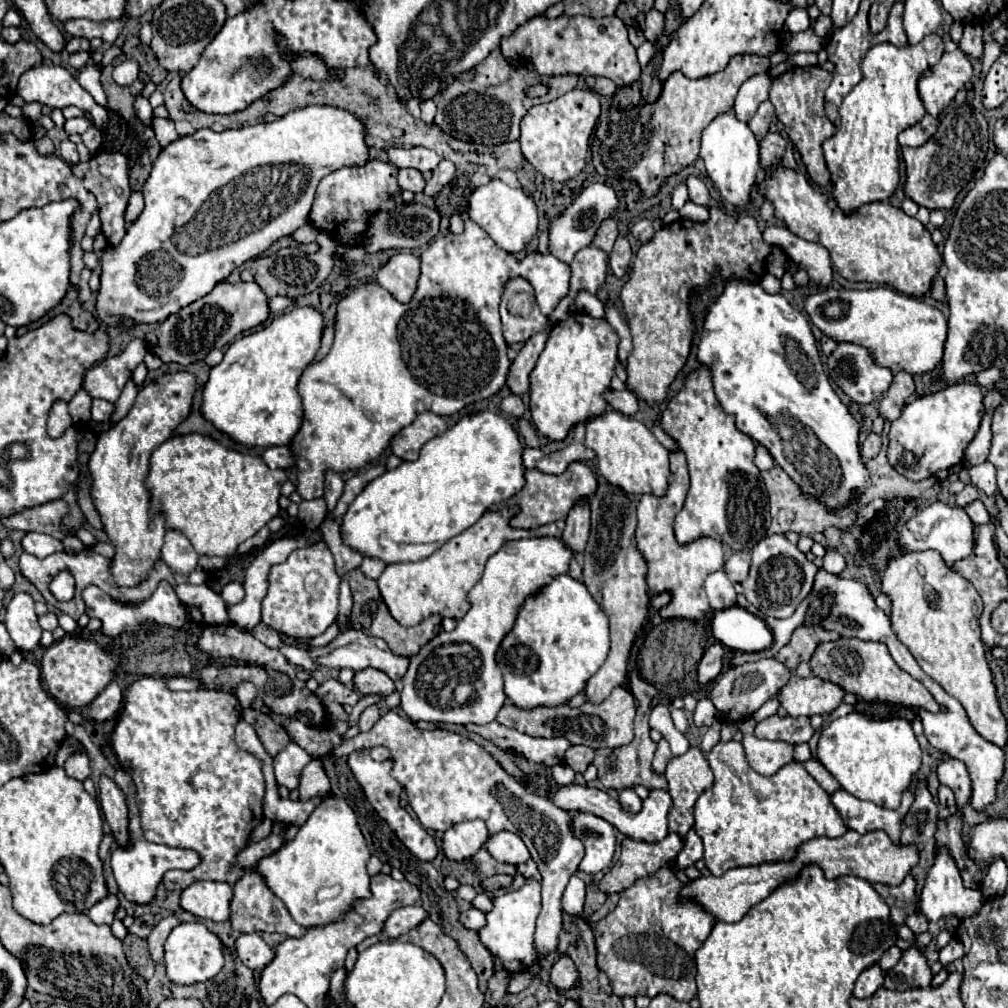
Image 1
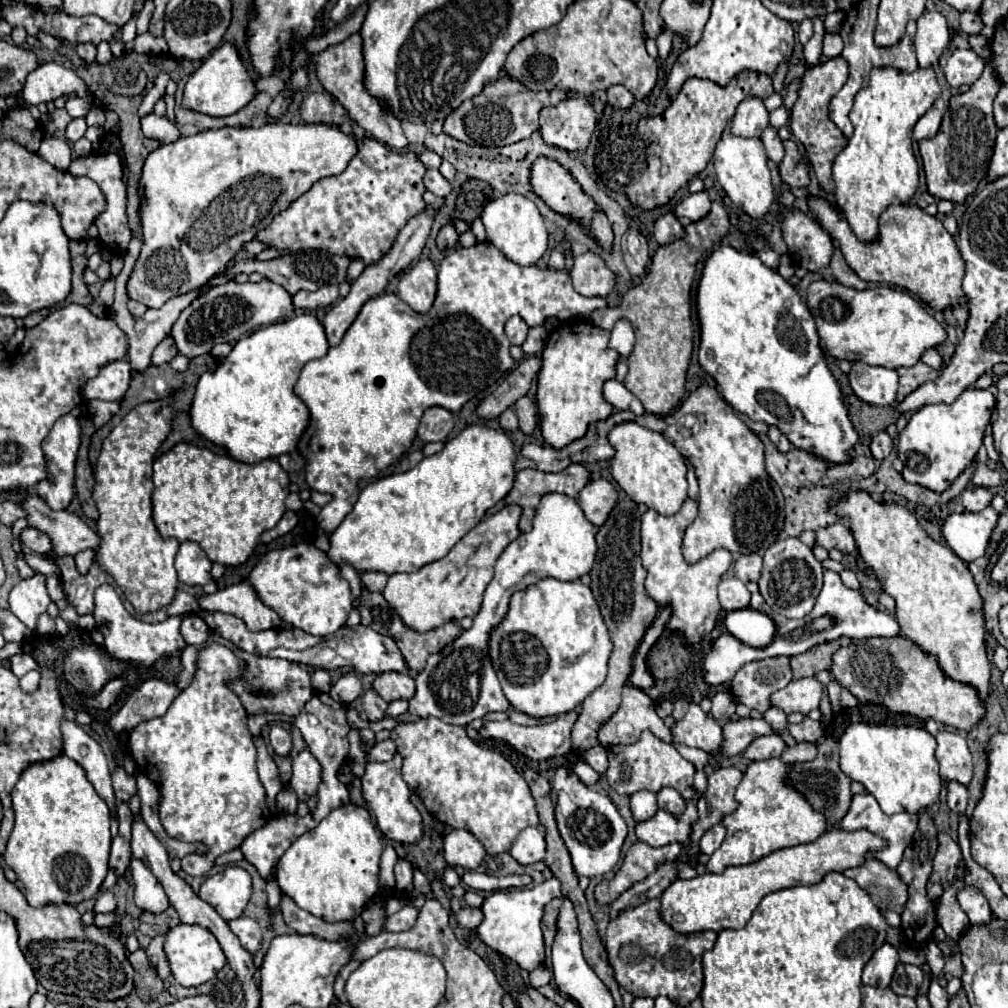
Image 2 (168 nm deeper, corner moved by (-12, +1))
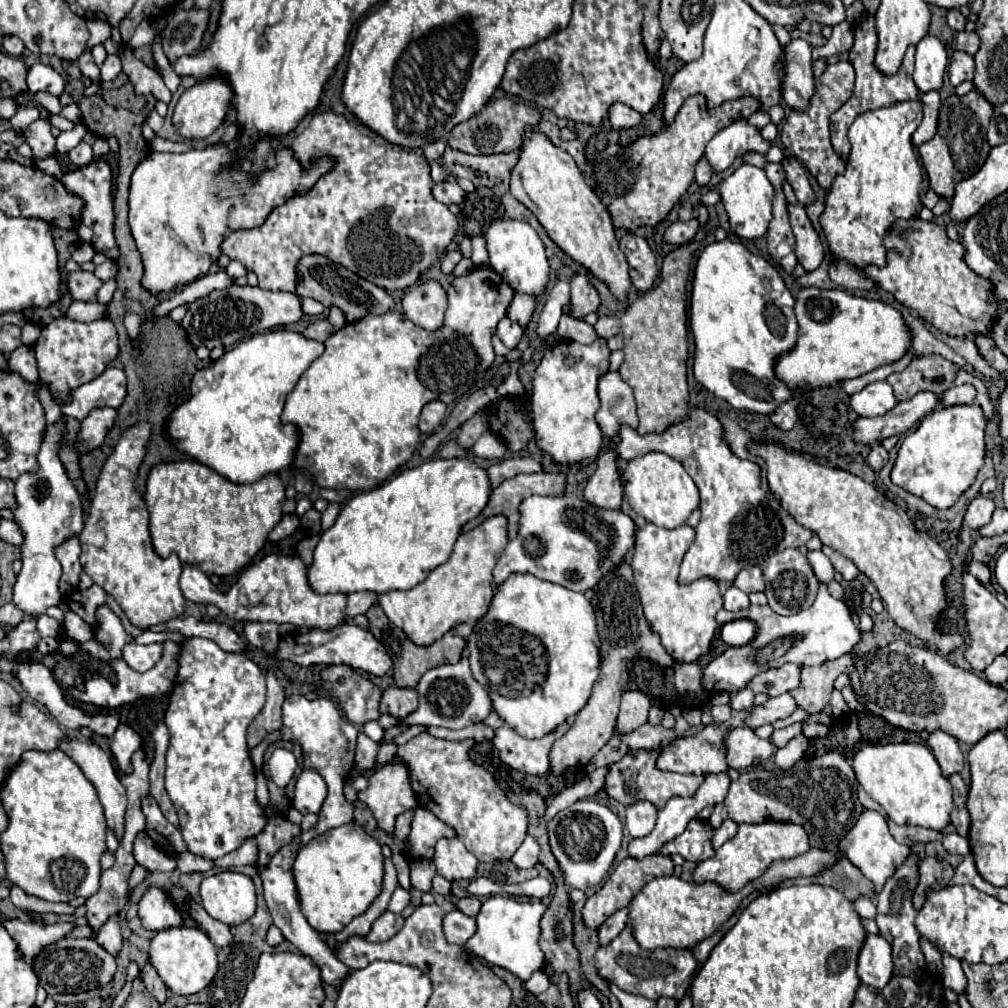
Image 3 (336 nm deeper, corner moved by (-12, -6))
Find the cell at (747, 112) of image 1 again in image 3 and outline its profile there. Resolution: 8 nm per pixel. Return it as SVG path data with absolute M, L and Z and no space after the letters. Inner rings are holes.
M738 120L726 130L720 130L706 146L706 158L710 160L714 172L724 172L738 156L746 152L766 154L770 142L760 136L760 128L752 126L748 120Z

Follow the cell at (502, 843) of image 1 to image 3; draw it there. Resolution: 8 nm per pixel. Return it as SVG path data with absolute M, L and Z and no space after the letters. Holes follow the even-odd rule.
M526 836L526 840L522 842L522 846L512 856L512 862L518 868L534 868L538 864L538 858L540 858L538 840L534 836Z

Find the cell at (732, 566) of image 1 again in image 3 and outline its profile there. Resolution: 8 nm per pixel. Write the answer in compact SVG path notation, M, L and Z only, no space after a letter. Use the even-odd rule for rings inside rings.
M748 566L744 570L740 570L740 574L734 580L734 586L744 590L746 594L750 592L762 592L764 590L764 576L762 570L758 566Z

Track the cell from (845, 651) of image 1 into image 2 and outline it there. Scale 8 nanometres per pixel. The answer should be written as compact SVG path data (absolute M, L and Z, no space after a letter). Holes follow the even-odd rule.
M880 637L880 639L862 639L852 641L848 647L842 647L834 655L832 671L830 671L842 687L846 687L860 703L876 703L876 705L888 705L890 713L902 713L902 715L914 715L918 719L934 719L942 725L950 725L962 731L972 731L982 717L986 715L986 705L978 697L978 691L970 687L968 683L958 683L950 679L938 665L934 655L926 655L918 645L914 645L906 637Z

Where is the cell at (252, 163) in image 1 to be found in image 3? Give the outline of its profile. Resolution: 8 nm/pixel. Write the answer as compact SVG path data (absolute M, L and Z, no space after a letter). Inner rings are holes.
M212 144L204 150L188 150L182 154L164 154L164 152L150 152L150 156L140 162L132 174L130 184L130 230L136 240L136 246L142 254L144 262L144 276L142 286L154 296L168 294L178 286L188 286L194 280L208 274L208 270L218 262L222 254L222 242L236 230L252 230L264 224L268 214L288 202L294 196L302 196L312 190L320 176L334 170L334 158L322 156L312 160L308 166L300 164L292 152L292 148L278 146L274 150L276 164L274 168L266 168L252 180L252 172L244 170L244 158L238 152L230 150L228 144Z

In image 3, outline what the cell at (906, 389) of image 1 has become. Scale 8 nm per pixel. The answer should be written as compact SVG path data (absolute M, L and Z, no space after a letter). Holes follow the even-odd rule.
M918 356L906 370L890 374L886 380L894 388L896 400L908 400L918 392L938 392L952 388L952 378L960 366L944 360L942 356Z

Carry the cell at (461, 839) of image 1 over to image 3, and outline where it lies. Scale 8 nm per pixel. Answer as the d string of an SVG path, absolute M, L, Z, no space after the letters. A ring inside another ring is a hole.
M458 838L438 840L432 860L438 868L438 874L446 880L472 880L476 876L478 860L466 850L466 846Z

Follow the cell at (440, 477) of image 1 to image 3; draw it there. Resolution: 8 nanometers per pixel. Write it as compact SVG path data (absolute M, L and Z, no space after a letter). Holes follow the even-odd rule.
M452 458L452 460L428 460L422 466L408 468L396 478L384 484L356 494L346 502L334 526L322 532L320 542L314 550L314 562L310 570L310 586L320 594L328 592L362 592L370 590L384 594L390 590L410 590L440 564L444 564L460 536L462 526L476 518L490 500L492 494L490 474L484 466L476 464L472 458Z

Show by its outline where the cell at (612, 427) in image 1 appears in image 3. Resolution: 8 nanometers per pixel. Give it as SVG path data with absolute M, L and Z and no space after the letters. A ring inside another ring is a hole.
M648 452L628 460L622 468L622 484L624 498L630 502L632 510L662 528L678 528L686 524L690 512L700 504L698 488L684 466L662 452Z

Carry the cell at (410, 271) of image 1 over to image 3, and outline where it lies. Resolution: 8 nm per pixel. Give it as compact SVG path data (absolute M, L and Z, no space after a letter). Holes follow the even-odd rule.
M424 280L406 290L402 308L406 318L410 318L416 326L434 332L444 322L444 312L448 308L446 292L438 280Z

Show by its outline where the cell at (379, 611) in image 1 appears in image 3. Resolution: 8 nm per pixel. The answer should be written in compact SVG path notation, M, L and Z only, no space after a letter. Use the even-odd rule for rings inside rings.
M374 604L374 606L366 612L366 618L368 618L368 624L370 624L368 630L372 632L372 636L374 636L378 642L382 642L382 646L386 648L386 652L392 656L392 660L394 660L394 682L396 682L398 686L402 686L402 688L416 688L418 682L420 682L420 678L422 678L422 674L424 674L426 670L434 668L434 666L440 666L442 662L458 662L458 658L462 656L464 644L466 644L466 640L460 638L456 632L448 632L444 638L436 640L436 642L430 644L430 646L418 646L418 644L414 644L412 640L408 640L408 638L404 636L404 632L402 632L400 628L396 628L396 626L388 620L388 616L384 614L384 610L382 610L378 604Z

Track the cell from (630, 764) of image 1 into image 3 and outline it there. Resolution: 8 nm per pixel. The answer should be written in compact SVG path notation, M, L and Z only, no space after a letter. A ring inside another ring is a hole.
M630 750L622 760L610 764L606 774L606 786L604 786L606 794L624 806L630 806L640 800L648 800L656 808L662 808L672 796L694 796L704 778L694 774L676 774L676 772L660 770L656 766L658 756L660 756L658 752L650 752L650 750Z

